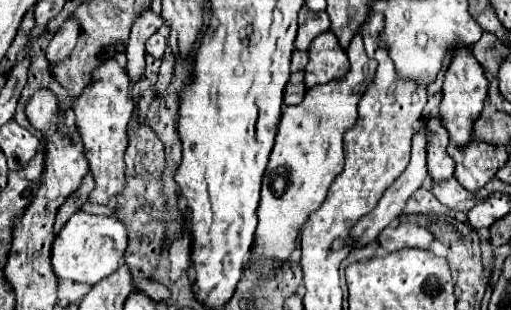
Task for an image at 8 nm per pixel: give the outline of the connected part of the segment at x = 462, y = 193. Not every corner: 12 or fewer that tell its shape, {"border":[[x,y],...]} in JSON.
{"border":[[455,179],[433,183],[431,191],[445,207],[467,213],[479,201]]}

